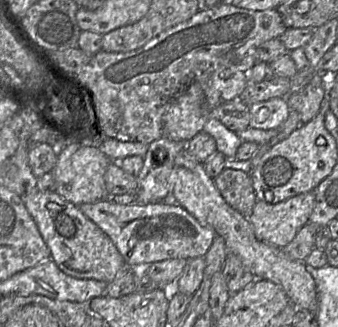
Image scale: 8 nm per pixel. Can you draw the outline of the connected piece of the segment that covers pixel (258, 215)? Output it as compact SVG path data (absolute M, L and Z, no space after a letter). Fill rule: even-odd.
M314 191L268 204L257 200L248 217L258 240L284 248L308 222L316 202Z

